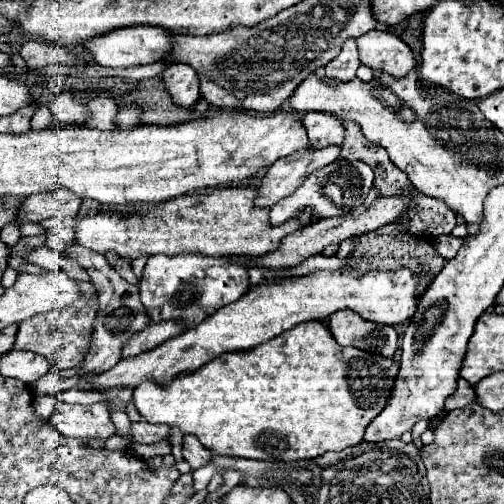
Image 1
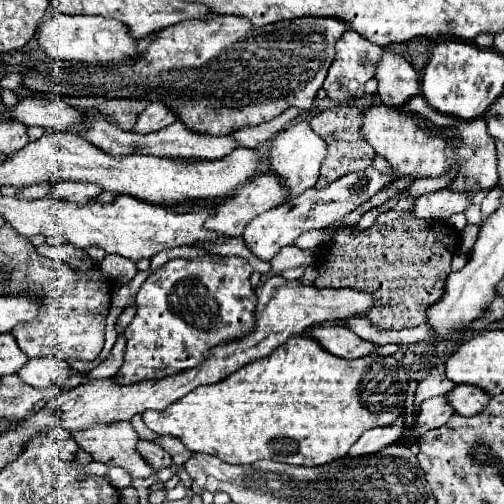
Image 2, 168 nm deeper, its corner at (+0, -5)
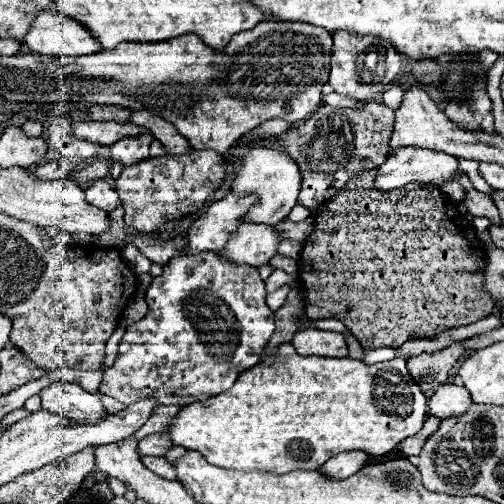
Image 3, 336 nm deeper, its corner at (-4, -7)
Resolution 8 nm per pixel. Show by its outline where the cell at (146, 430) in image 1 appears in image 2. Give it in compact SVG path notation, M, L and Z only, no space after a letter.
M138 440L136 444L136 450L142 454L142 458L152 464L154 468L164 468L164 466L170 466L172 464L172 458L170 454L158 446L156 442L150 442L150 440Z

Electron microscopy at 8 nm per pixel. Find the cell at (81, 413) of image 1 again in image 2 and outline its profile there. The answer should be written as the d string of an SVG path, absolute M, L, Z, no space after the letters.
M130 422L94 424L86 430L74 430L72 438L98 462L122 466L134 478L148 478L152 474L150 466L146 466L136 452L138 434L132 430Z

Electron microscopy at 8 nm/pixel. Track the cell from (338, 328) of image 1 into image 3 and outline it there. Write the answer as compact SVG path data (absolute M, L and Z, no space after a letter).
M298 330L292 338L292 346L302 356L348 356L348 346L342 334L338 332L324 332L324 330Z

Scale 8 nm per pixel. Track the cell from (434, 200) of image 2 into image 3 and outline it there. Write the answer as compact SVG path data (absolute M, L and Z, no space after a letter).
M472 188L466 192L466 198L460 206L466 206L472 216L486 216L494 226L502 226L500 212L498 212L492 196L488 196L488 194L482 194Z

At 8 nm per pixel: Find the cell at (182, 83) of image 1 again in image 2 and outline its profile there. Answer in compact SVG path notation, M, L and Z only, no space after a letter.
M156 100L156 102L148 104L148 108L138 116L134 130L140 134L148 134L148 132L162 130L162 128L174 124L176 120L178 120L178 116L170 110L170 106L162 100Z

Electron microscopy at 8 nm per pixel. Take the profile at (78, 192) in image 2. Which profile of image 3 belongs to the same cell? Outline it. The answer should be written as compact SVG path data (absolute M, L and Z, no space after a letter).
M94 180L94 186L86 190L86 200L104 212L112 212L118 206L122 206L114 184L108 180Z

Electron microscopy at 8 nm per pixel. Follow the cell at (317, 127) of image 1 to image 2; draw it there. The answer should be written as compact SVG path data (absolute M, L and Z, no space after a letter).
M300 118L290 128L276 134L270 148L270 170L282 174L282 180L290 186L290 198L294 198L294 194L300 194L302 190L314 186L320 176L320 166L326 158L326 152L326 142L312 130L306 118Z

